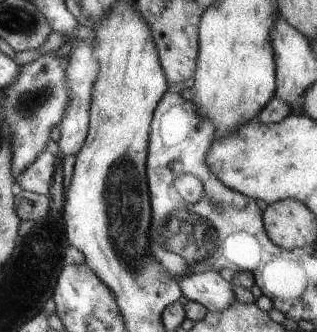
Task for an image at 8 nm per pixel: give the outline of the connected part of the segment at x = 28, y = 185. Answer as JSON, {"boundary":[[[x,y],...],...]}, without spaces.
{"boundary":[[[46,150],[19,175],[16,180],[17,189],[34,192],[46,196],[50,193],[52,177],[54,177],[56,156]]]}

